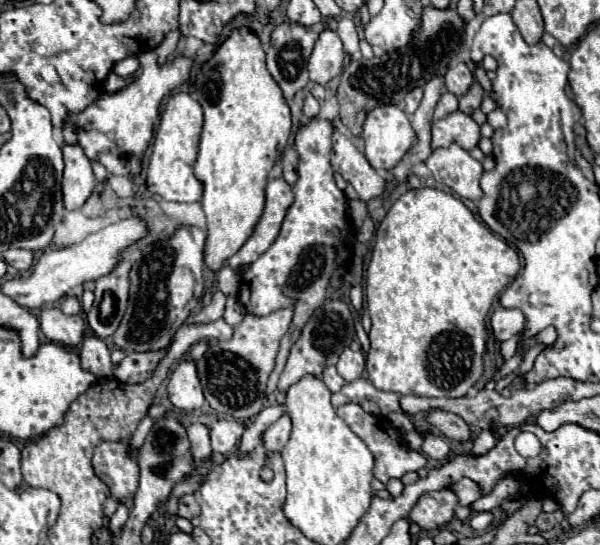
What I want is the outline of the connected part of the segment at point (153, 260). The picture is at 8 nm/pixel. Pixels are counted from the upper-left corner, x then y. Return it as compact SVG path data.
M181 225L173 231L173 235L165 241L157 241L143 251L143 257L133 263L131 267L131 295L129 305L123 315L119 329L113 333L113 343L125 351L157 351L169 345L175 331L183 325L189 317L191 309L198 306L203 295L204 263L203 245L205 245L205 231L195 225Z

